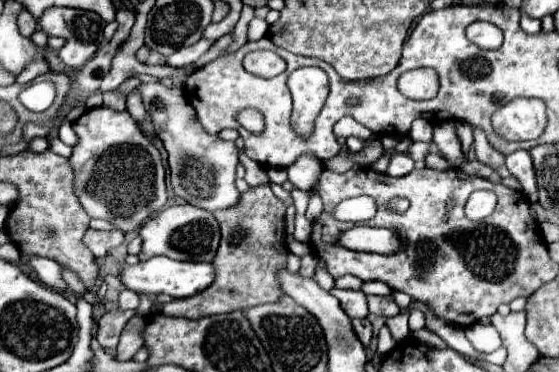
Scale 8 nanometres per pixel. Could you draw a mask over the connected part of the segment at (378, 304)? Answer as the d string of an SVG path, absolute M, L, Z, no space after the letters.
M369 295L367 299L369 299L369 313L393 317L401 311L397 303L391 299L391 295Z

